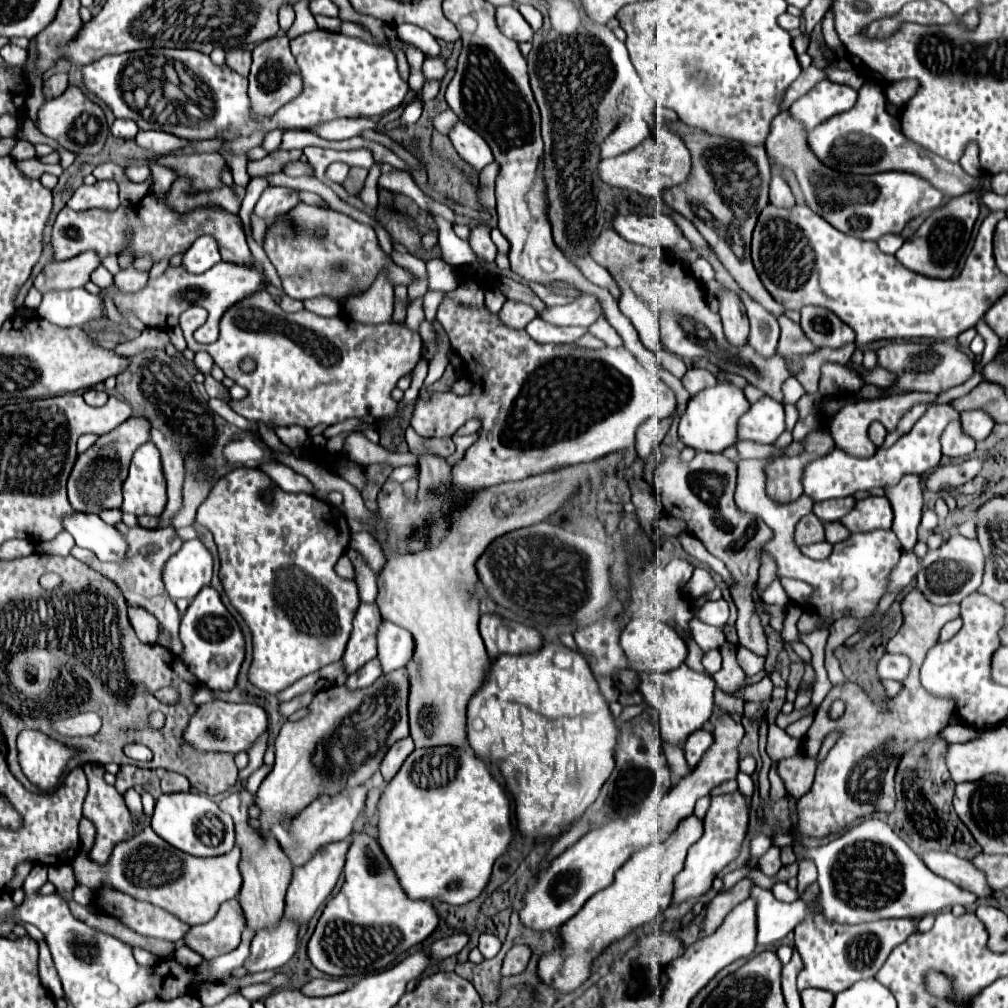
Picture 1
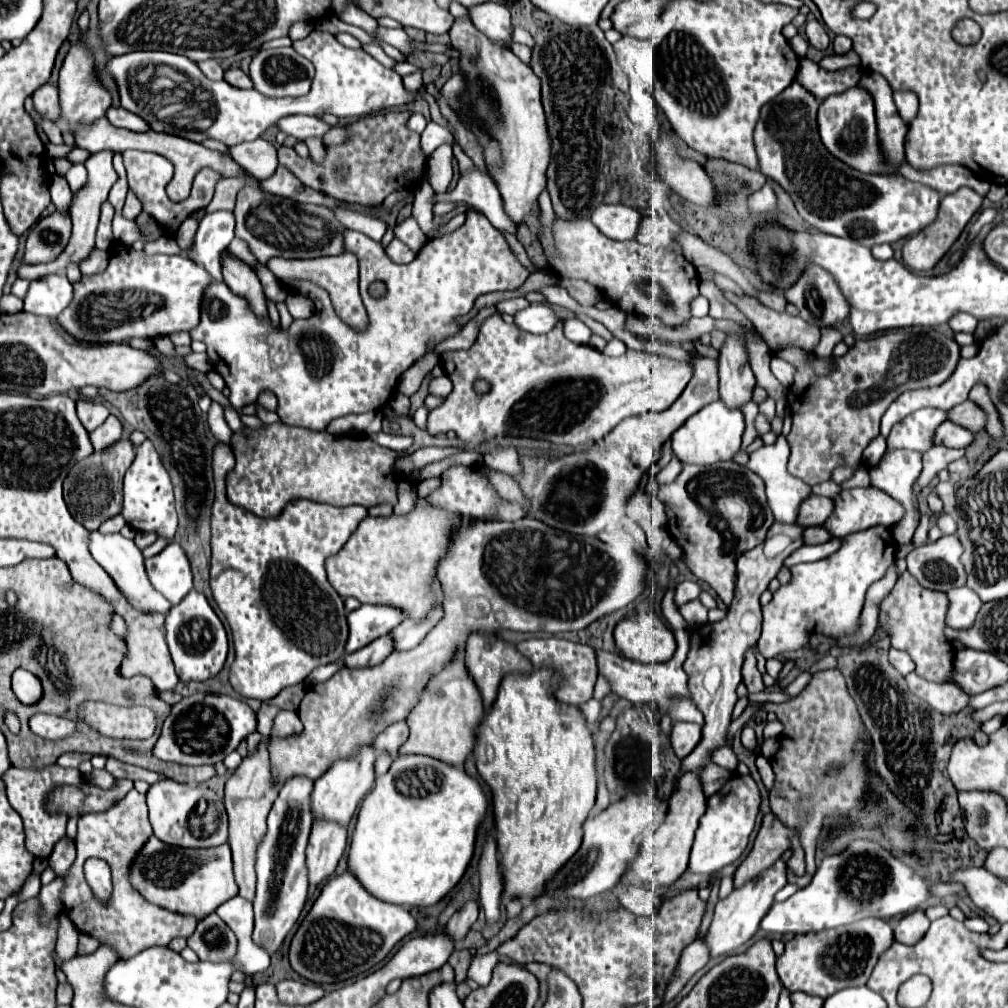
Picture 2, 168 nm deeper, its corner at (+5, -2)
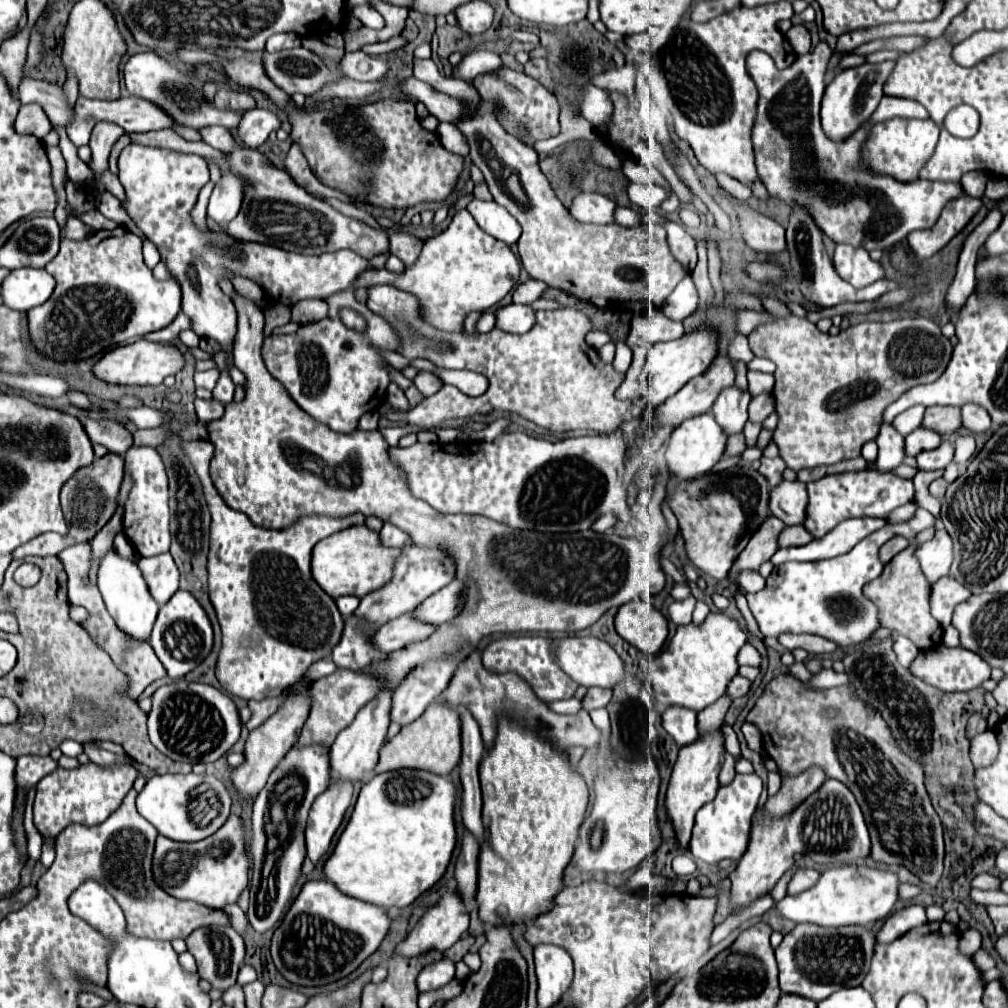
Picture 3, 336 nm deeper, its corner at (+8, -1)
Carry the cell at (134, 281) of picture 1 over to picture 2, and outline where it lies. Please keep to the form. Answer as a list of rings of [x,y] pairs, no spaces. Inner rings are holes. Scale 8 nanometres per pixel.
[[[161,236],[159,239],[153,242],[147,242],[144,246],[144,250],[149,255],[180,255],[182,253],[182,250],[178,246],[176,240],[174,238],[167,238],[165,236]]]

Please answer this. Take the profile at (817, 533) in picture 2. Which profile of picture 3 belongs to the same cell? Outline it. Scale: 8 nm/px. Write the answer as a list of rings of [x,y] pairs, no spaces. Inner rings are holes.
[[[792,525],[792,527],[786,527],[782,533],[780,533],[780,547],[796,547],[796,545],[806,545],[810,543],[814,537],[806,531],[804,525]]]

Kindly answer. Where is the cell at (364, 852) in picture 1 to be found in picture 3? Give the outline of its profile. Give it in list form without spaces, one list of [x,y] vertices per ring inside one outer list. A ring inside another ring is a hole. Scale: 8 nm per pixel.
[[[308,881],[272,937],[276,969],[296,985],[316,987],[348,977],[368,959],[390,931],[386,909],[344,895],[330,881]]]

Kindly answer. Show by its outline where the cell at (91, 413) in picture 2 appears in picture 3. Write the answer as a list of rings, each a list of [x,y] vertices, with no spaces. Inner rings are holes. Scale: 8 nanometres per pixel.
[[[82,417],[82,427],[86,429],[92,443],[108,447],[108,451],[124,455],[132,447],[132,431],[116,419],[90,419]]]

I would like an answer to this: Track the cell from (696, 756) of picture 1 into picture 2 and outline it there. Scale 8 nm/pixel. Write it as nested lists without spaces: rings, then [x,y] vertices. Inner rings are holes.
[[[675,722],[669,734],[669,740],[675,754],[683,760],[701,742],[701,726],[693,722]]]

